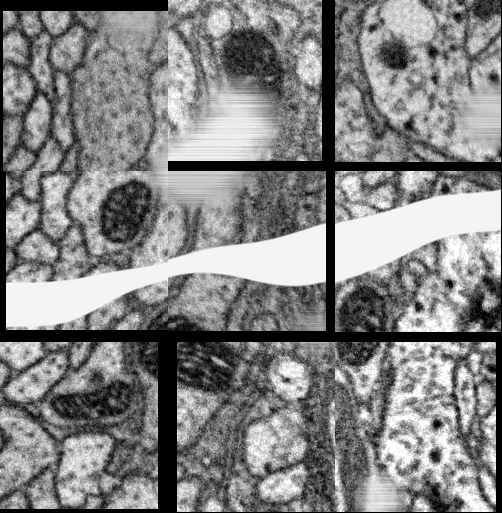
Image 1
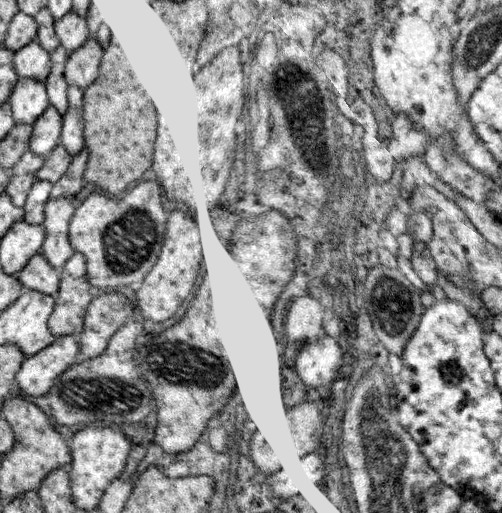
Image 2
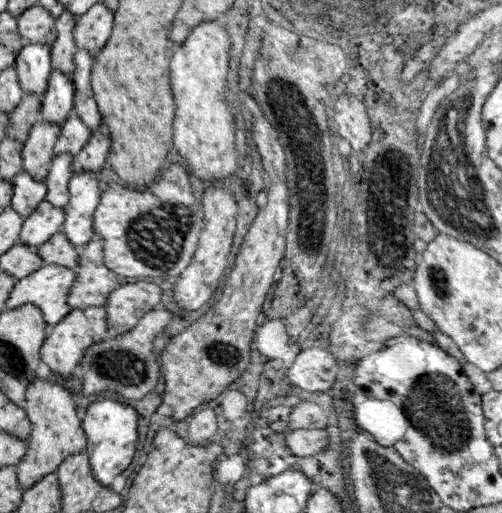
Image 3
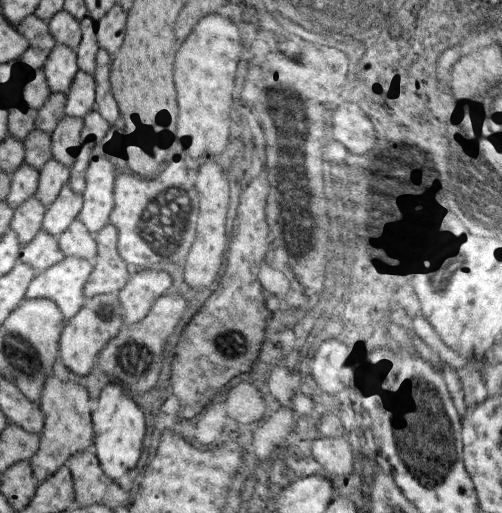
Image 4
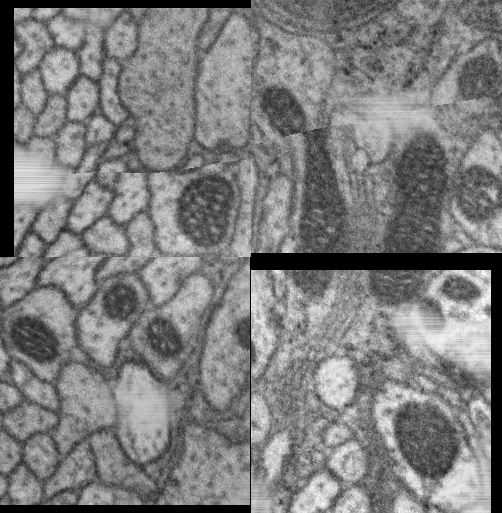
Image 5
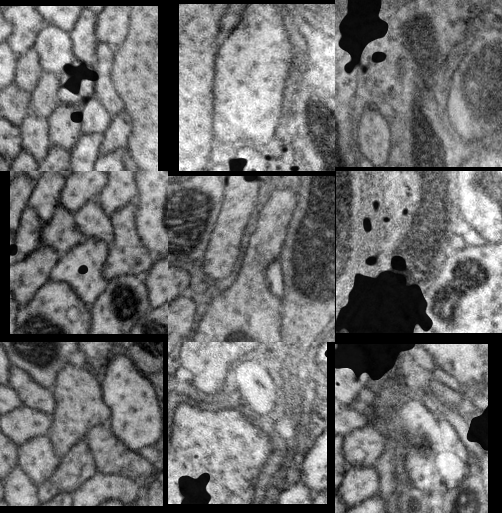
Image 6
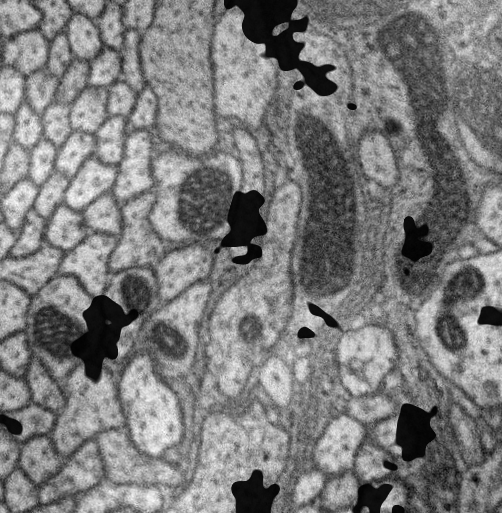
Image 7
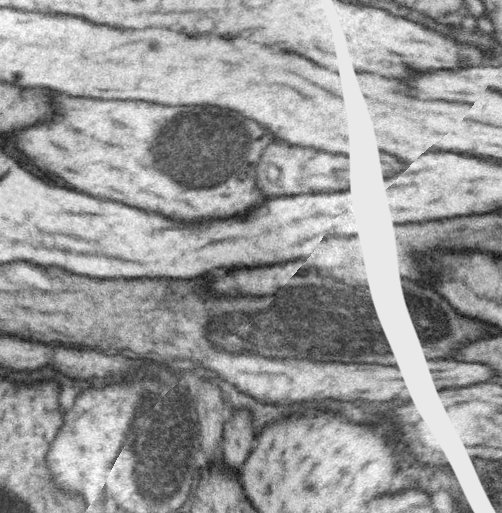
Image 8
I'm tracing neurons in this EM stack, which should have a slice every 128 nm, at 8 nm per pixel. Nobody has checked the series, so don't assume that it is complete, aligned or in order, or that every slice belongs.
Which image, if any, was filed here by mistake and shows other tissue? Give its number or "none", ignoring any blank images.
8

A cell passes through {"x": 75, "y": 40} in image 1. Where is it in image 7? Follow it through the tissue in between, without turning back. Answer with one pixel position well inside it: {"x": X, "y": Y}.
{"x": 137, "y": 13}

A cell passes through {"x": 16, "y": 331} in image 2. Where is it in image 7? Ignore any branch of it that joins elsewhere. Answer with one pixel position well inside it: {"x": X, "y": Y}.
{"x": 88, "y": 262}

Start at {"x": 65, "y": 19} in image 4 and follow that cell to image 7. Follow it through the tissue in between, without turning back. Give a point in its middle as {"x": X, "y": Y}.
{"x": 89, "y": 0}

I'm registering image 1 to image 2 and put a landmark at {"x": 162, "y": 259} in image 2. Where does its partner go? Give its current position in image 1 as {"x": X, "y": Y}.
{"x": 167, "y": 221}

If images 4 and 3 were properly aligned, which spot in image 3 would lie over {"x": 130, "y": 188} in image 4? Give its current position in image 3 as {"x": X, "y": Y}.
{"x": 128, "y": 196}

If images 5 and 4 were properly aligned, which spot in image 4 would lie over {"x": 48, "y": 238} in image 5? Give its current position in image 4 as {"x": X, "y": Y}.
{"x": 35, "y": 229}

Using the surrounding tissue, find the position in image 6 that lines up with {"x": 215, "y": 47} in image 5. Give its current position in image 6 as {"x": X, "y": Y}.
{"x": 227, "y": 41}

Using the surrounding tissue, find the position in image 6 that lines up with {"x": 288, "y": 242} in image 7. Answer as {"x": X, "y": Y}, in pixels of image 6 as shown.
{"x": 286, "y": 249}

